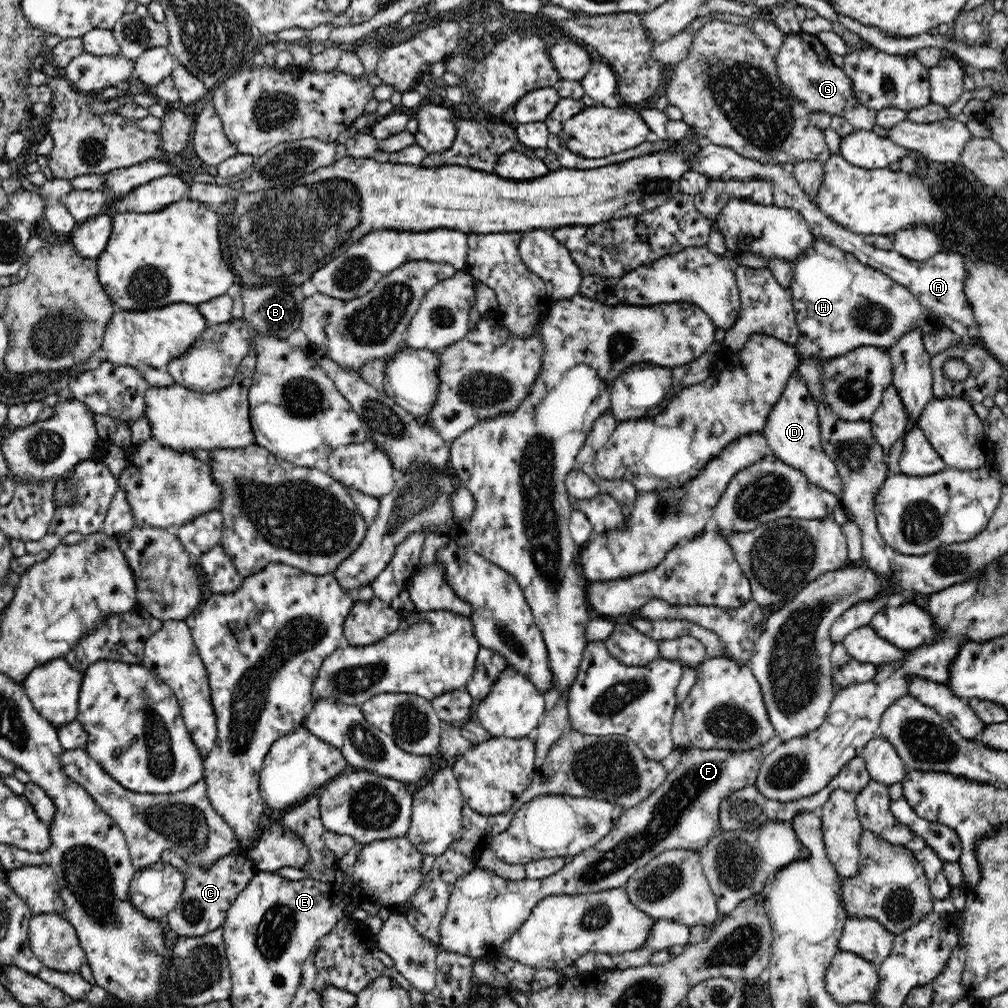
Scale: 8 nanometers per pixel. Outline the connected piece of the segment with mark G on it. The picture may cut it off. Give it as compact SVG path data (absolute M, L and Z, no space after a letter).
M801 31L785 35L782 47L775 52L775 59L780 79L790 87L792 95L803 102L809 112L812 110L822 112L824 110L831 115L838 114L857 129L871 130L872 126L876 124L876 111L862 107L854 99L850 78L842 71L842 67L832 63L828 51L818 37L812 33Z

